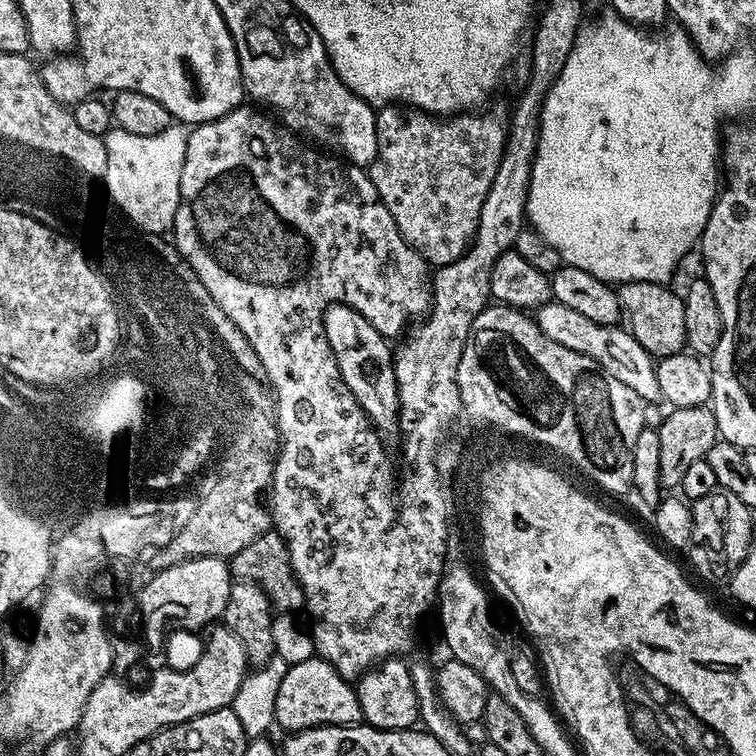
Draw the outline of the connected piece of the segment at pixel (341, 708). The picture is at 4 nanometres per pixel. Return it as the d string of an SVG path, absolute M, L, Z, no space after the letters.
M319 658L288 665L278 687L274 710L275 723L281 724L288 734L301 732L304 728L321 728L324 724L359 724L362 720L355 687L341 678L334 666Z

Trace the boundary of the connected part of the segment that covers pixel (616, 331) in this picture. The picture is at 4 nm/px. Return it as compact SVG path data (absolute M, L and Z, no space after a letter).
M555 302L543 304L541 308L535 309L534 319L542 334L546 334L546 338L566 346L566 350L574 350L598 362L602 371L618 378L618 382L624 383L625 386L630 386L630 390L634 390L638 398L646 402L660 400L654 358L629 334L627 327L620 324L599 324Z

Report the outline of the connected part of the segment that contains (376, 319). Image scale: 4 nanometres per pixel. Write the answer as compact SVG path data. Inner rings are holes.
M238 107L222 118L195 125L188 132L186 158L182 162L180 205L170 229L170 236L174 241L175 251L177 248L181 258L184 259L183 263L201 280L206 290L212 292L214 301L249 342L256 355L255 363L263 367L263 375L272 376L272 380L275 381L280 394L280 411L277 412L279 446L273 463L272 480L284 480L284 476L288 476L288 480L296 480L296 468L292 468L292 472L280 472L278 464L284 464L284 460L300 464L300 456L308 456L308 452L312 452L312 456L316 456L316 452L320 452L320 456L332 456L332 452L336 452L336 444L344 444L344 436L340 436L344 428L348 428L348 432L356 428L356 440L360 440L360 428L364 428L364 432L372 431L372 424L367 414L358 406L357 400L342 382L337 360L330 350L329 339L324 336L324 311L331 304L345 304L358 314L362 314L362 318L366 318L366 322L370 322L370 326L374 326L374 330L381 332L385 338L403 337L409 325L429 311L432 302L430 268L402 238L394 218L390 218L390 210L386 210L374 182L363 167L349 164L335 155L325 154L309 146L299 135L293 134L275 119L267 120L263 116L265 115L263 111L252 108Z

